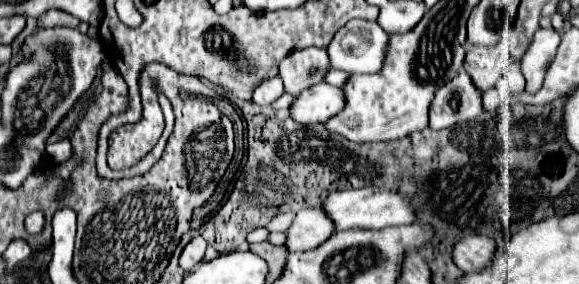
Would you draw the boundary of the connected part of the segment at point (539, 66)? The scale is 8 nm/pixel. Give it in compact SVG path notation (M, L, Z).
M538 29L528 51L522 57L522 75L526 79L526 93L536 93L542 87L548 65L554 61L560 35L554 29Z

